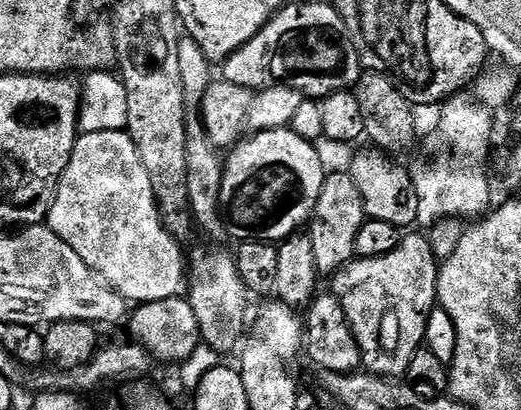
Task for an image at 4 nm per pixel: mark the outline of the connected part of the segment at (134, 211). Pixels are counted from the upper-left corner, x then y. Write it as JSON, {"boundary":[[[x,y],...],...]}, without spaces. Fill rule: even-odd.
{"boundary":[[[124,130],[90,132],[89,134],[81,133],[77,137],[76,147],[70,156],[70,164],[66,164],[66,172],[62,172],[60,183],[56,185],[54,204],[48,213],[46,225],[62,240],[66,240],[66,244],[70,244],[70,248],[74,248],[74,252],[78,252],[78,256],[82,256],[82,260],[86,260],[89,268],[96,274],[101,274],[121,296],[128,299],[129,303],[157,302],[167,298],[178,298],[185,293],[186,254],[184,258],[183,252],[180,251],[181,243],[178,241],[175,233],[164,225],[164,220],[160,217],[160,206],[157,204],[156,197],[154,196],[154,188],[150,184],[150,172],[146,172],[146,168],[138,156],[138,148],[132,142],[130,135]]]}

